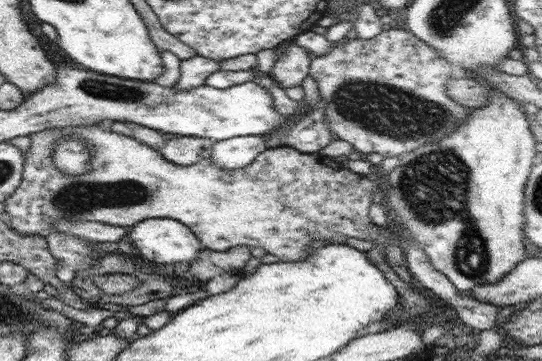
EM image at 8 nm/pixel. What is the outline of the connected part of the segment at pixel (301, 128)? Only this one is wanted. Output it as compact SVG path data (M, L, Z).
M319 96L320 104L313 108L306 117L289 128L285 145L304 153L318 153L325 148L335 136L328 129L324 116L323 96Z

